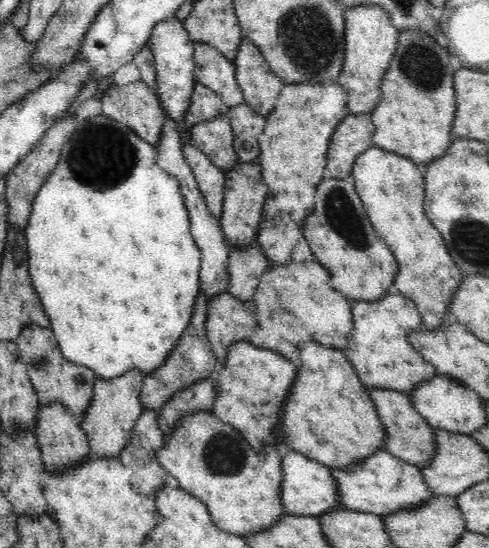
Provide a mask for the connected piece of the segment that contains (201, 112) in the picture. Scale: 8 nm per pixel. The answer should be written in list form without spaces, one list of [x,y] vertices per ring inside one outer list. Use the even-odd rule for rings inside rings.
[[[195,82],[190,97],[192,98],[185,119],[193,124],[213,119],[217,115],[227,115],[229,111],[229,107],[221,101],[221,98],[201,82]]]

